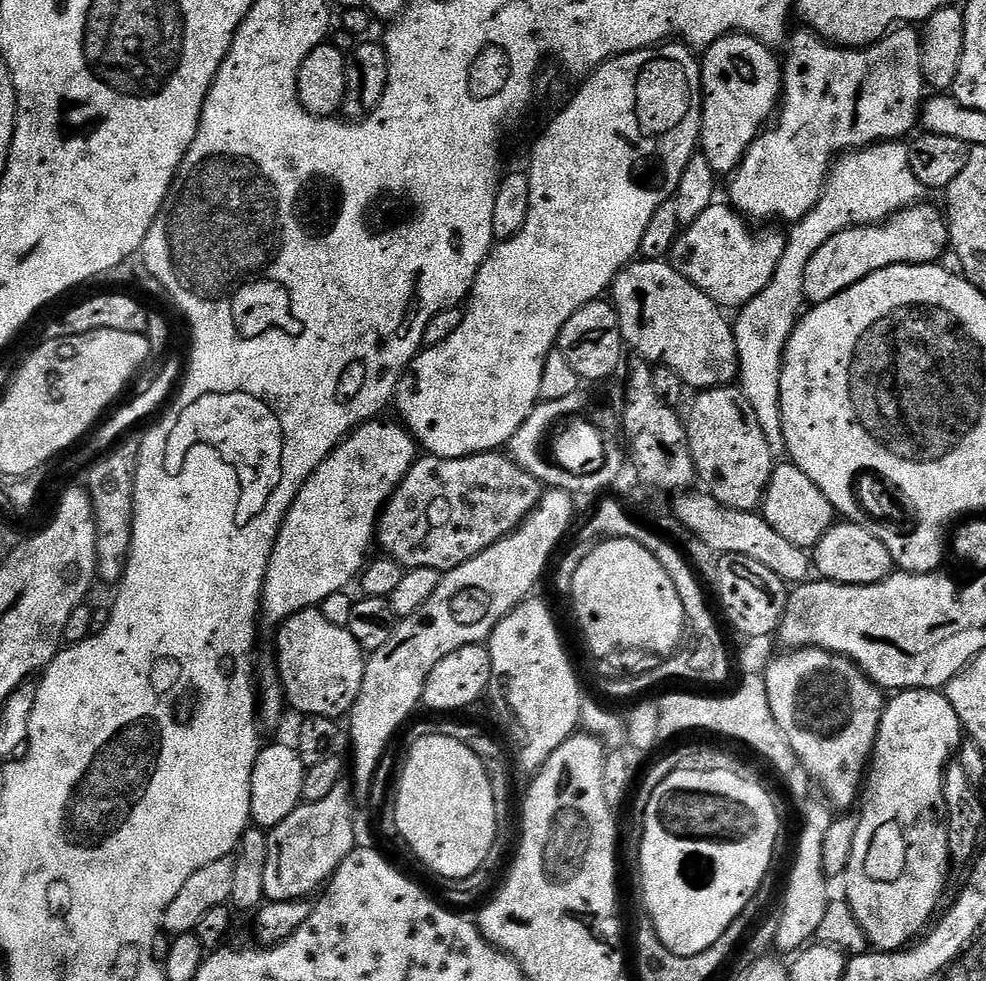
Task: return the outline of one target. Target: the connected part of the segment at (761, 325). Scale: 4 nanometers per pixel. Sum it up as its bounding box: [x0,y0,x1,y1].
[735,140,926,458]

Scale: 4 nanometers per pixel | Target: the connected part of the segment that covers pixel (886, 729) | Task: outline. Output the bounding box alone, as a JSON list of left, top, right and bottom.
[842,688,962,952]

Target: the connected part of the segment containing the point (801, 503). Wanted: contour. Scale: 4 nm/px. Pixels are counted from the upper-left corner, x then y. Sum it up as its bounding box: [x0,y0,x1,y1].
[762,462,834,550]

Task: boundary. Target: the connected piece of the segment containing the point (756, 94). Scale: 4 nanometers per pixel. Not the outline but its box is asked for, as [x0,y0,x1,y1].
[700,34,782,174]

